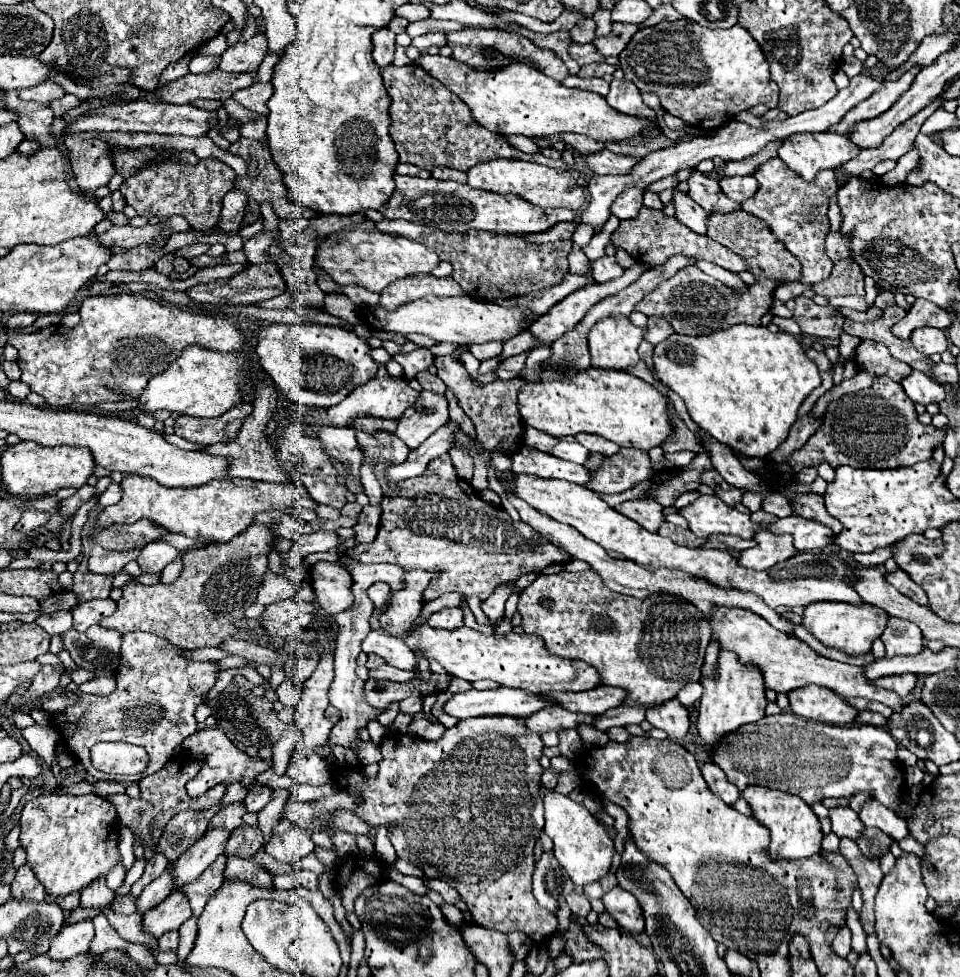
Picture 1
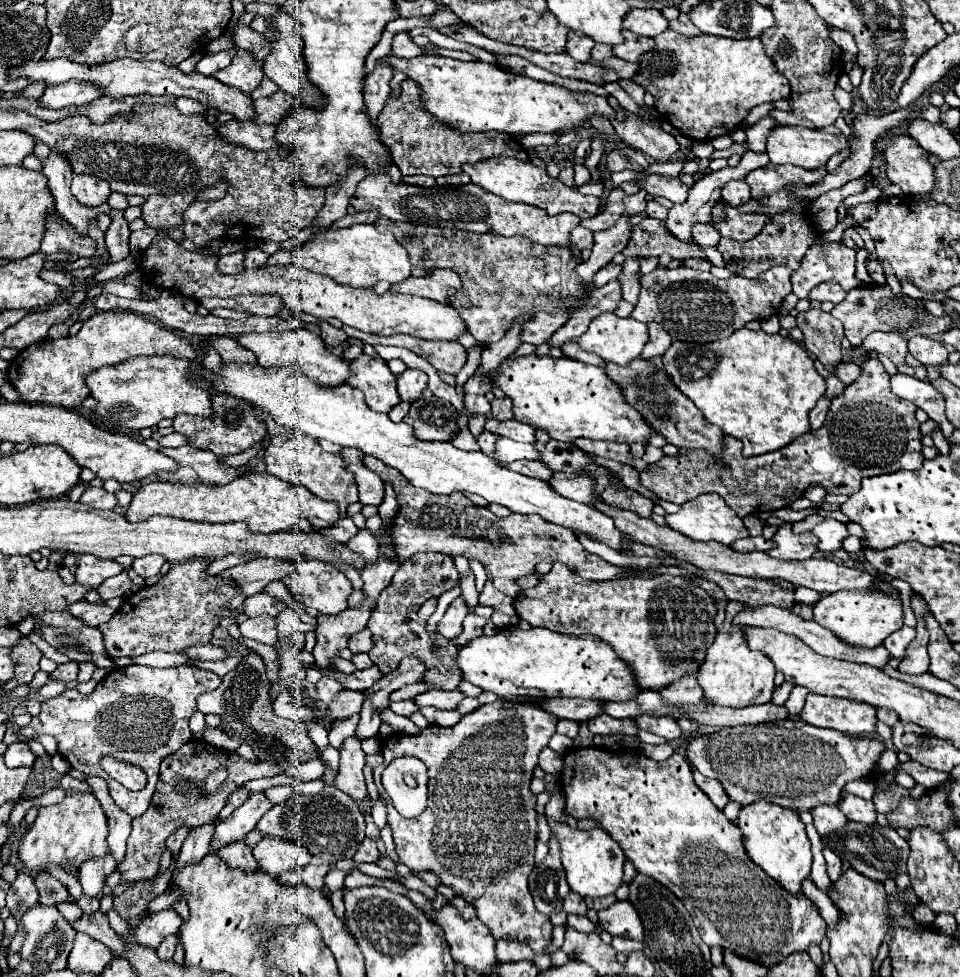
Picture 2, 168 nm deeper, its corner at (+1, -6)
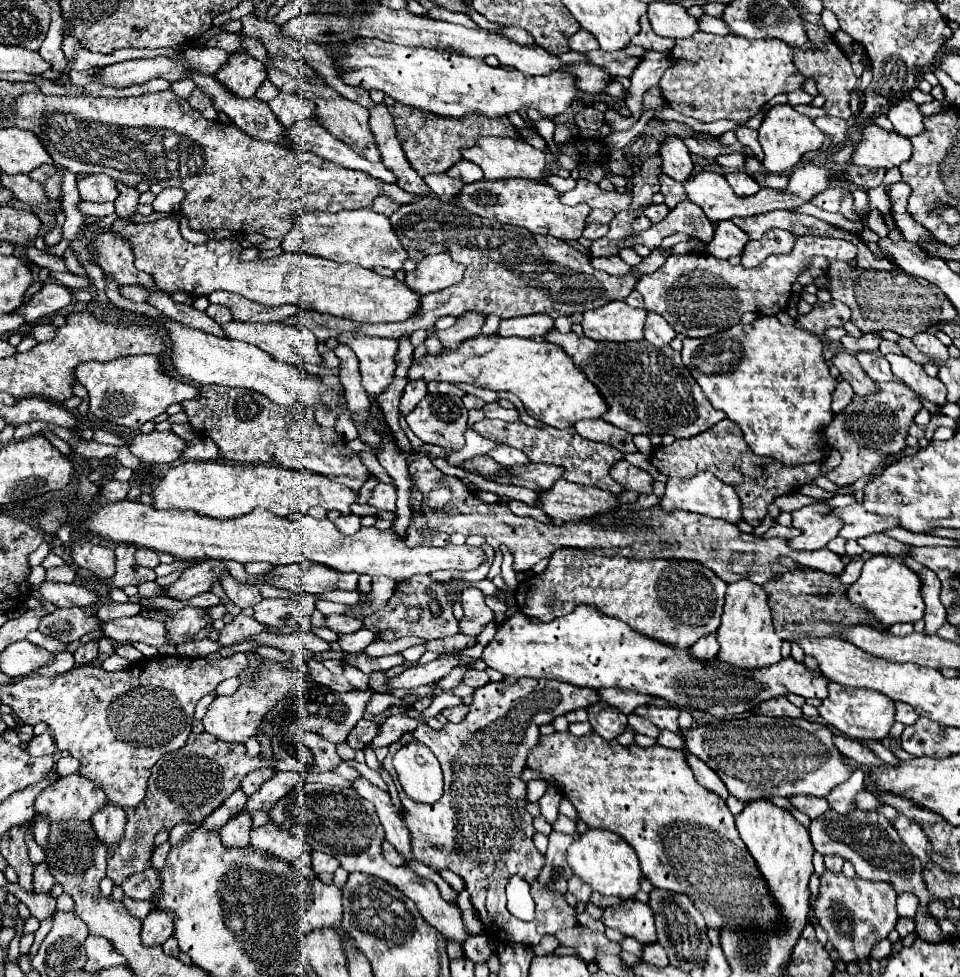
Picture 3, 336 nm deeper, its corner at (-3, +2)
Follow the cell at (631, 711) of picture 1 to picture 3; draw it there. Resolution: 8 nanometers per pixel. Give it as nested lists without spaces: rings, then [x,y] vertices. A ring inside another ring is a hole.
[[[710,634],[710,636],[702,636],[702,640],[698,640],[698,644],[694,644],[692,652],[696,656],[700,656],[700,660],[706,660],[708,656],[716,656],[718,654],[718,640],[716,640],[716,634]]]

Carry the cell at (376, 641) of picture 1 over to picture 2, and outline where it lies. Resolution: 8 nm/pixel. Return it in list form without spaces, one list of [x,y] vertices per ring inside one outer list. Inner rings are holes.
[[[364,628],[360,630],[356,636],[352,636],[352,640],[348,640],[348,648],[354,652],[354,654],[368,654],[372,648],[374,648],[374,640],[372,640],[372,632],[370,628]]]

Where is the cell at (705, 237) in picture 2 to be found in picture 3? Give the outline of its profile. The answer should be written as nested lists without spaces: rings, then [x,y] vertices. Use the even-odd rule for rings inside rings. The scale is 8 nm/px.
[[[732,220],[718,222],[716,234],[708,246],[708,254],[716,258],[730,258],[742,252],[742,248],[750,242],[746,232],[742,232]]]

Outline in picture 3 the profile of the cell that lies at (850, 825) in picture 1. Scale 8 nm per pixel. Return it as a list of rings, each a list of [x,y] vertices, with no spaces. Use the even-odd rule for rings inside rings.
[[[792,796],[790,798],[792,806],[798,808],[800,812],[804,812],[808,818],[818,818],[828,810],[828,802],[826,798],[816,798],[816,796]]]

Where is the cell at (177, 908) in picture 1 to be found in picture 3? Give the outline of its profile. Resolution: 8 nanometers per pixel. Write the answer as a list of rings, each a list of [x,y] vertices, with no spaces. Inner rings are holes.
[[[152,910],[142,920],[142,944],[162,946],[174,932],[174,916],[164,910]]]

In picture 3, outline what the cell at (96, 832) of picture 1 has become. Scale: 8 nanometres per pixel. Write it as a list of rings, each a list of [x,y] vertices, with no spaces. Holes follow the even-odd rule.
[[[70,774],[48,786],[36,798],[36,812],[46,812],[50,822],[64,822],[70,818],[90,820],[90,816],[106,804],[106,794],[92,780],[82,774]]]

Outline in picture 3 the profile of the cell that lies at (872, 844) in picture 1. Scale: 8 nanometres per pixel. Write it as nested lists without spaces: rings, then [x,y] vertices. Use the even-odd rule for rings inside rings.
[[[830,810],[826,812],[826,816],[820,816],[818,820],[810,822],[808,834],[810,834],[812,846],[816,852],[820,852],[822,856],[828,856],[828,854],[844,856],[846,860],[854,864],[856,874],[860,878],[874,880],[874,882],[886,882],[896,890],[896,894],[904,894],[904,892],[916,894],[922,906],[928,906],[932,900],[936,900],[934,896],[930,896],[922,880],[920,860],[912,856],[906,844],[902,844],[898,832],[888,824],[888,820],[876,814],[874,810],[870,812],[856,810],[846,816]]]

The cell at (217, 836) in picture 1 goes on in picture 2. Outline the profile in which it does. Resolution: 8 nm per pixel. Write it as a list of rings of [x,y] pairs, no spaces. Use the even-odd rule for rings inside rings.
[[[252,794],[234,814],[230,814],[230,818],[222,820],[216,824],[214,828],[214,836],[210,840],[210,852],[218,852],[218,848],[234,844],[238,840],[244,840],[246,834],[250,830],[254,830],[256,822],[272,808],[272,804],[266,800],[266,796],[260,794]]]

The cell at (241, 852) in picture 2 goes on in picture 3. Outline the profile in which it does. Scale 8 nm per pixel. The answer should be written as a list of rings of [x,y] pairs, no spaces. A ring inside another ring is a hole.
[[[242,810],[238,816],[234,816],[230,822],[226,822],[220,830],[220,838],[224,846],[228,848],[244,848],[248,846],[250,838],[250,828],[252,828],[252,818],[246,810]]]

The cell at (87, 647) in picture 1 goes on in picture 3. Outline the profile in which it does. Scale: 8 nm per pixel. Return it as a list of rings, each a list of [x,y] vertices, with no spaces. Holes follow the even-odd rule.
[[[74,606],[74,608],[64,608],[64,610],[58,608],[46,618],[42,618],[42,624],[38,626],[38,630],[62,642],[74,642],[74,640],[80,640],[90,630],[98,628],[98,624],[100,620],[96,616],[86,616],[82,608]]]

